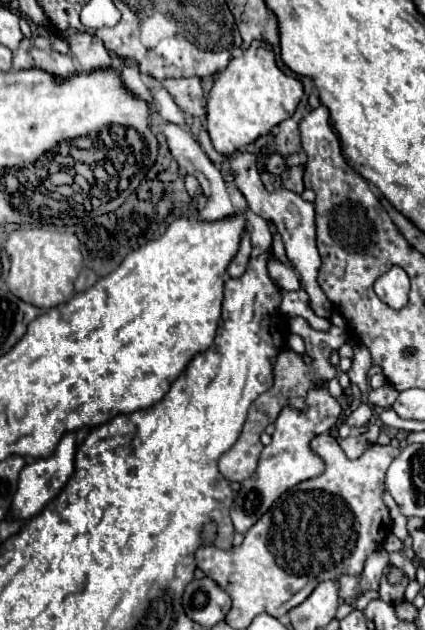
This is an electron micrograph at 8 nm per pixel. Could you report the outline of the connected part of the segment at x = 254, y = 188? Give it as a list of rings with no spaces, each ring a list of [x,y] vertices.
[[[201,129],[197,133],[197,141],[199,145],[203,147],[203,151],[207,153],[207,157],[219,165],[219,169],[225,173],[225,175],[233,175],[233,183],[235,187],[245,195],[247,199],[247,205],[253,213],[261,215],[263,219],[271,221],[277,231],[281,233],[283,237],[283,243],[285,243],[285,251],[287,251],[287,257],[289,261],[295,265],[295,269],[299,271],[301,275],[301,283],[303,283],[303,289],[309,293],[309,299],[311,299],[311,307],[313,311],[319,315],[319,317],[331,317],[331,311],[333,307],[329,305],[325,293],[321,291],[321,287],[317,285],[317,271],[321,267],[321,257],[317,253],[317,247],[315,247],[315,211],[313,211],[313,203],[301,199],[301,195],[293,193],[293,191],[287,191],[285,187],[279,187],[275,191],[267,191],[259,179],[259,171],[257,171],[257,155],[249,153],[249,151],[235,151],[231,155],[221,155],[215,151],[215,147],[211,145],[211,139],[209,139],[209,133],[207,129]]]

